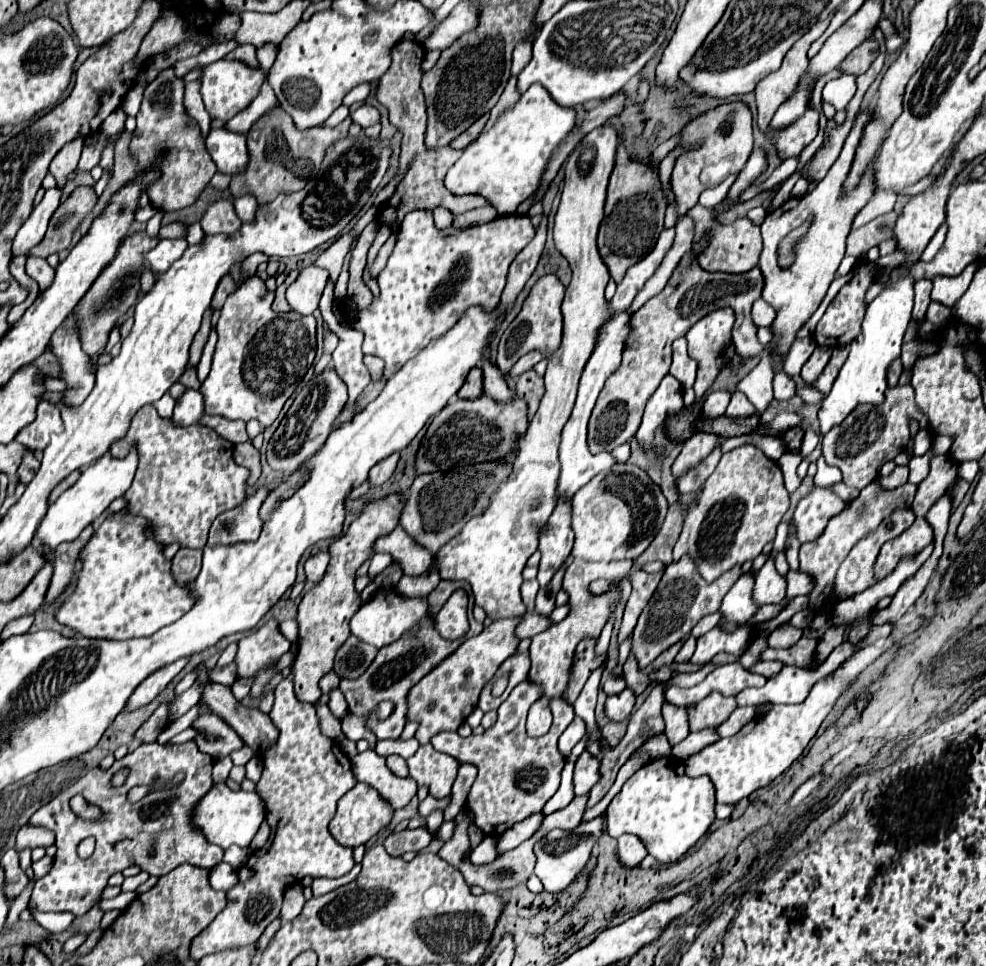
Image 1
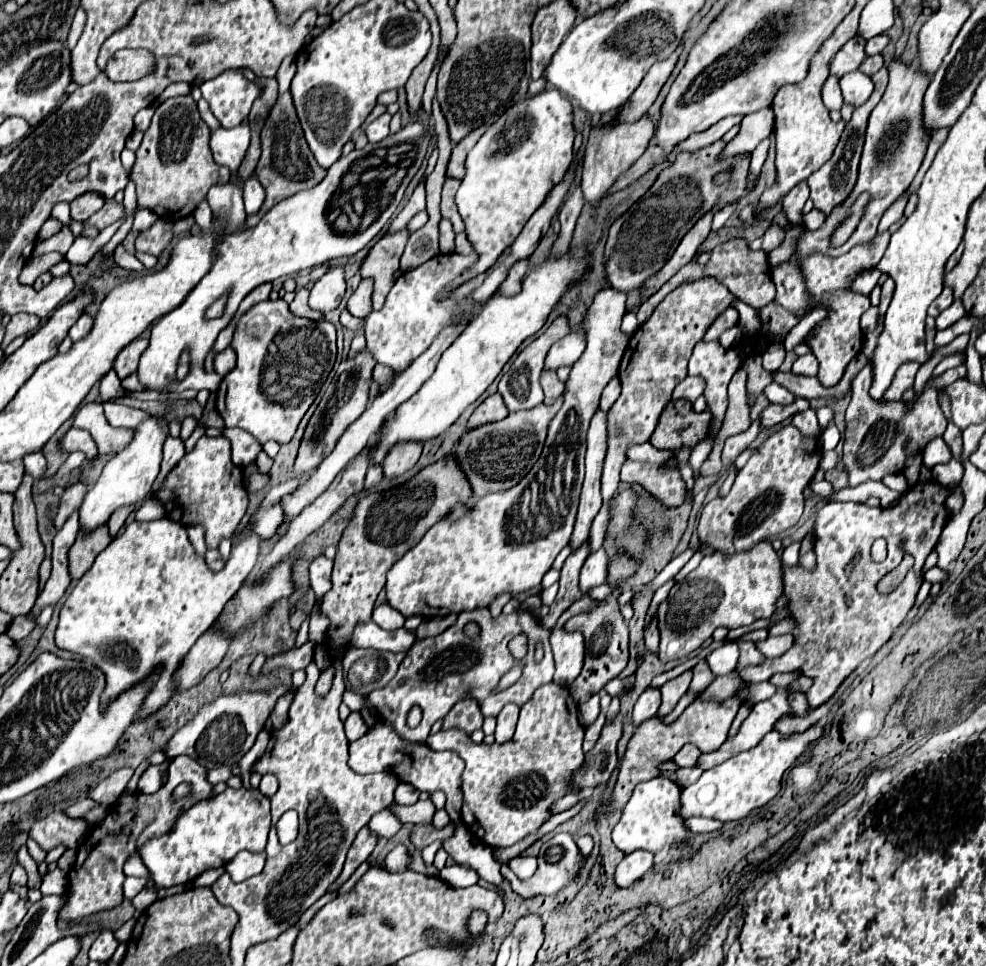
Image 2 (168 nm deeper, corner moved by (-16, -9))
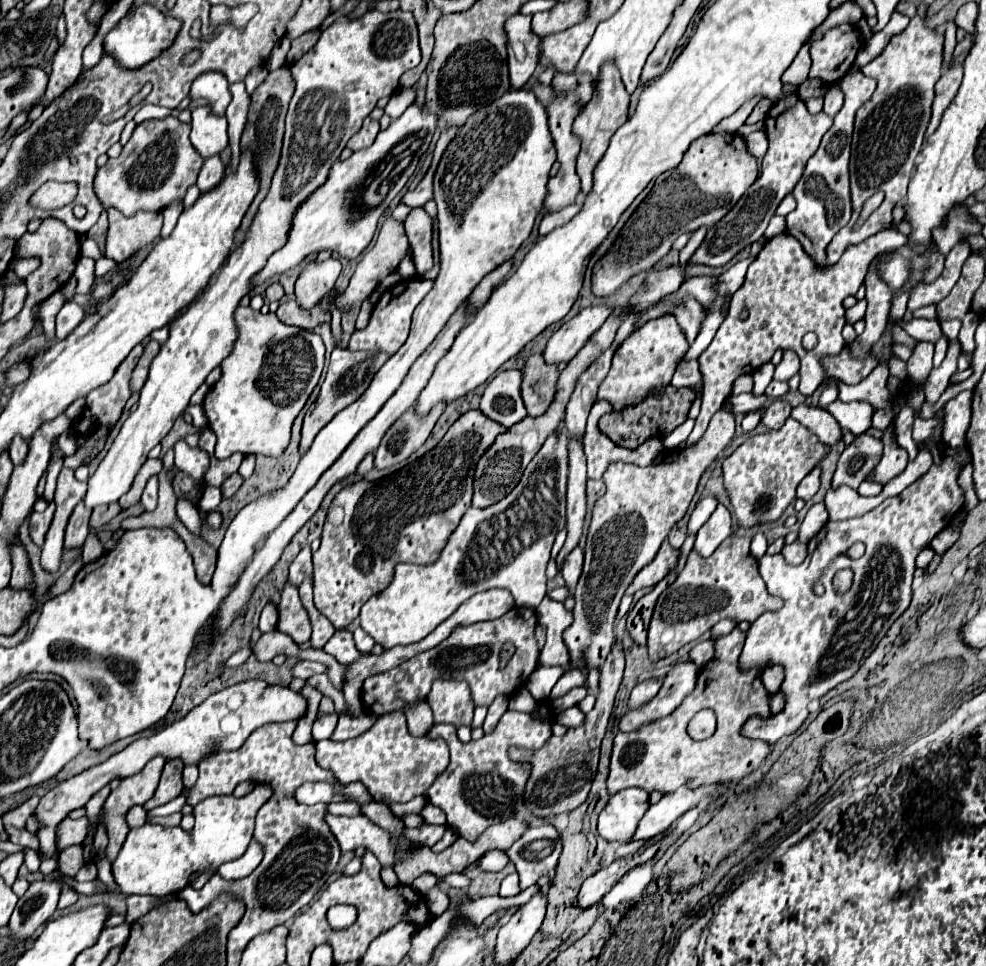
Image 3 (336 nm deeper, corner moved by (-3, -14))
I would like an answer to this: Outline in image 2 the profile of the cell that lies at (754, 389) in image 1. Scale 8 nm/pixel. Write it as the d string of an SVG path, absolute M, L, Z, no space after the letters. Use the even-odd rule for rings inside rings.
M868 269L868 271L862 271L854 283L852 283L852 291L854 293L860 293L860 295L870 295L870 291L874 289L874 285L878 283L880 279L880 271L878 269Z

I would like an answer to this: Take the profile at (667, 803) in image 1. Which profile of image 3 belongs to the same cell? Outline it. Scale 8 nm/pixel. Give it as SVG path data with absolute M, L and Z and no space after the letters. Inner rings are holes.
M625 788L613 794L599 814L599 834L607 842L627 844L635 826L649 808L649 796L641 788Z

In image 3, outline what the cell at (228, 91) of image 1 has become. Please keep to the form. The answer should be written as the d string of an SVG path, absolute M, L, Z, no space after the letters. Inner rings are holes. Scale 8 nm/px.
M205 72L193 80L191 98L209 100L211 110L219 112L219 116L223 116L227 110L227 100L231 100L229 82L221 72Z

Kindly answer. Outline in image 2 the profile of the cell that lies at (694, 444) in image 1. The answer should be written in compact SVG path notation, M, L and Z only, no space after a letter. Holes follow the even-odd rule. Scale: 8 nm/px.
M752 421L752 425L746 431L728 437L726 445L724 445L724 451L722 451L722 463L724 465L732 465L736 461L736 457L756 439L758 431L760 431L760 423Z

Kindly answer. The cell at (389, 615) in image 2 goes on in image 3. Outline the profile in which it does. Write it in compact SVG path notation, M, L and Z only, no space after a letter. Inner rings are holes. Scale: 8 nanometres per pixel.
M357 628L357 630L353 632L353 638L355 638L355 646L357 646L359 652L369 652L369 650L375 646L373 638L371 638L369 634L365 634L361 628Z

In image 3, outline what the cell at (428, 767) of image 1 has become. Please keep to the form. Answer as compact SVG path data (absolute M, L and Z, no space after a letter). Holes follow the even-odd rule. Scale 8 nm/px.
M399 710L379 716L365 734L353 740L319 740L315 744L315 760L321 768L333 772L335 780L343 786L361 782L373 798L409 802L415 796L423 796L431 786L431 780L435 780L435 776L447 768L449 748L443 738L429 738L429 730L419 738L411 736L405 714Z

